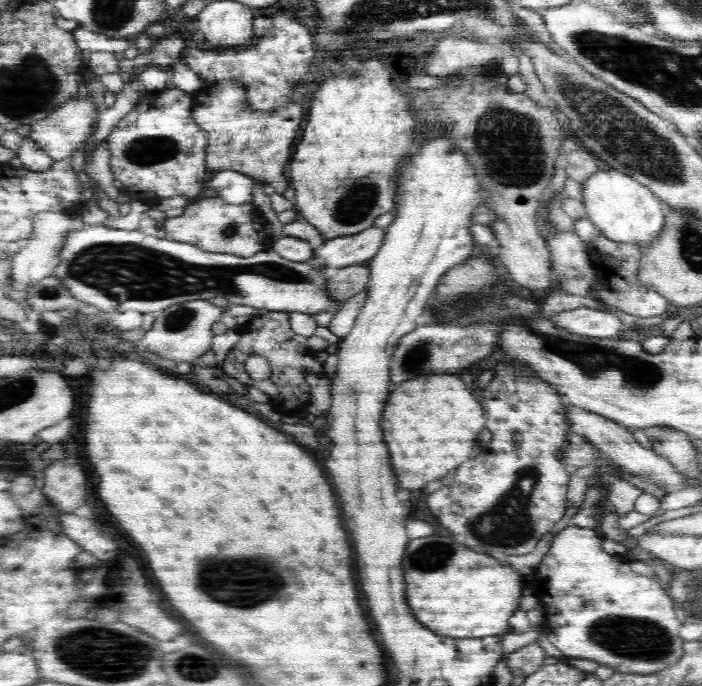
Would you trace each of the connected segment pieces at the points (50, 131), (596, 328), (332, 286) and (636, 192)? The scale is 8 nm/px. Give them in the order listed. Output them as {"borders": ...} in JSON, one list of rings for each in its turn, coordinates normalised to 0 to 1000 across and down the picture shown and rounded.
{"borders":[[[[125,137],[117,147],[111,147],[108,140],[97,146],[91,153],[87,153],[83,160],[68,166],[60,172],[57,178],[43,184],[43,203],[51,206],[54,213],[77,235],[91,233],[98,230],[111,219],[115,210],[127,198],[134,181],[134,173],[138,169],[137,155],[131,149],[132,141]]],[[[839,448],[789,458],[786,469],[819,488],[849,493],[877,494],[892,481],[887,469],[879,461]]],[[[507,382],[499,388],[490,388],[484,391],[481,398],[466,408],[466,427],[476,436],[483,437],[484,440],[496,440],[501,431],[513,429],[516,423],[520,421],[523,411],[526,410],[526,389],[520,389],[519,382]]],[[[850,249],[830,271],[830,289],[839,321],[866,350],[889,356],[909,356],[913,362],[929,356],[949,324],[947,302],[923,273],[887,251]]]]}

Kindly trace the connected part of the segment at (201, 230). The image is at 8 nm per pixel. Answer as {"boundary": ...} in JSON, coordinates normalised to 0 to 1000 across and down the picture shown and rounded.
{"boundary":[[[311,286],[286,289],[264,296],[259,312],[238,318],[231,329],[238,348],[271,354],[296,367],[353,376],[386,362],[385,347],[376,335],[376,322],[359,294],[335,299],[323,296]]]}

